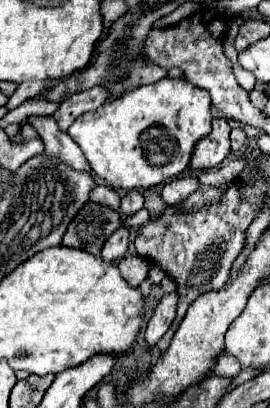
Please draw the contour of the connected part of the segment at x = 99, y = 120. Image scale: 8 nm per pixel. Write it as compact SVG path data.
M168 76L78 116L68 128L68 134L82 148L96 176L110 182L112 188L128 192L166 184L182 174L188 162L192 170L214 168L230 154L230 126L224 118L212 120L210 94L188 84L184 78Z

